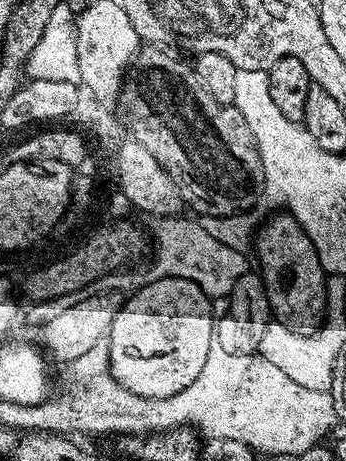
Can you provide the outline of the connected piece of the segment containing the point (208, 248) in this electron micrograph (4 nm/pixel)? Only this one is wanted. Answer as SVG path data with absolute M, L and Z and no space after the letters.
M161 216L152 222L153 230L159 238L159 248L155 262L137 277L129 273L129 270L115 271L99 277L98 280L90 282L85 288L78 289L77 292L69 293L67 296L55 297L47 303L40 303L30 307L25 318L33 318L33 326L42 325L44 321L53 320L59 313L65 312L68 308L73 308L74 304L79 304L82 300L91 299L95 295L101 294L127 294L130 293L140 283L147 283L161 278L181 278L189 279L197 284L203 292L210 298L223 298L230 295L232 288L243 274L248 273L249 266L245 262L244 256L230 243L217 240L205 231L203 224L196 219L189 220L184 216Z

